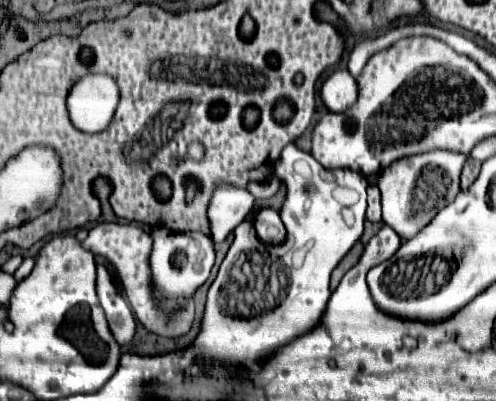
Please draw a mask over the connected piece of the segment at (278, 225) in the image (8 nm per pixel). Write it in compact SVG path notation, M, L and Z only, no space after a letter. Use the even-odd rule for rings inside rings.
M262 208L254 216L254 228L256 228L258 238L266 244L282 244L286 238L284 224L282 224L278 212L272 208Z

